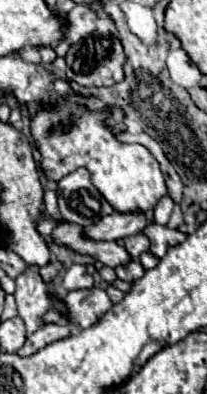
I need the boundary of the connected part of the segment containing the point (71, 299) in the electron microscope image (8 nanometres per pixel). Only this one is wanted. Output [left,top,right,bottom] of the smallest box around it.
[63,287,111,329]

